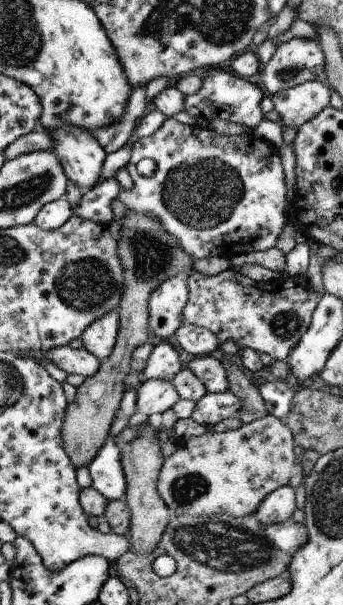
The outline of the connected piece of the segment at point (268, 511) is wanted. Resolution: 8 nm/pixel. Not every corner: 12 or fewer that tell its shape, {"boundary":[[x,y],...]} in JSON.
{"boundary":[[283,486],[255,511],[263,525],[280,524],[297,508],[296,488]]}

